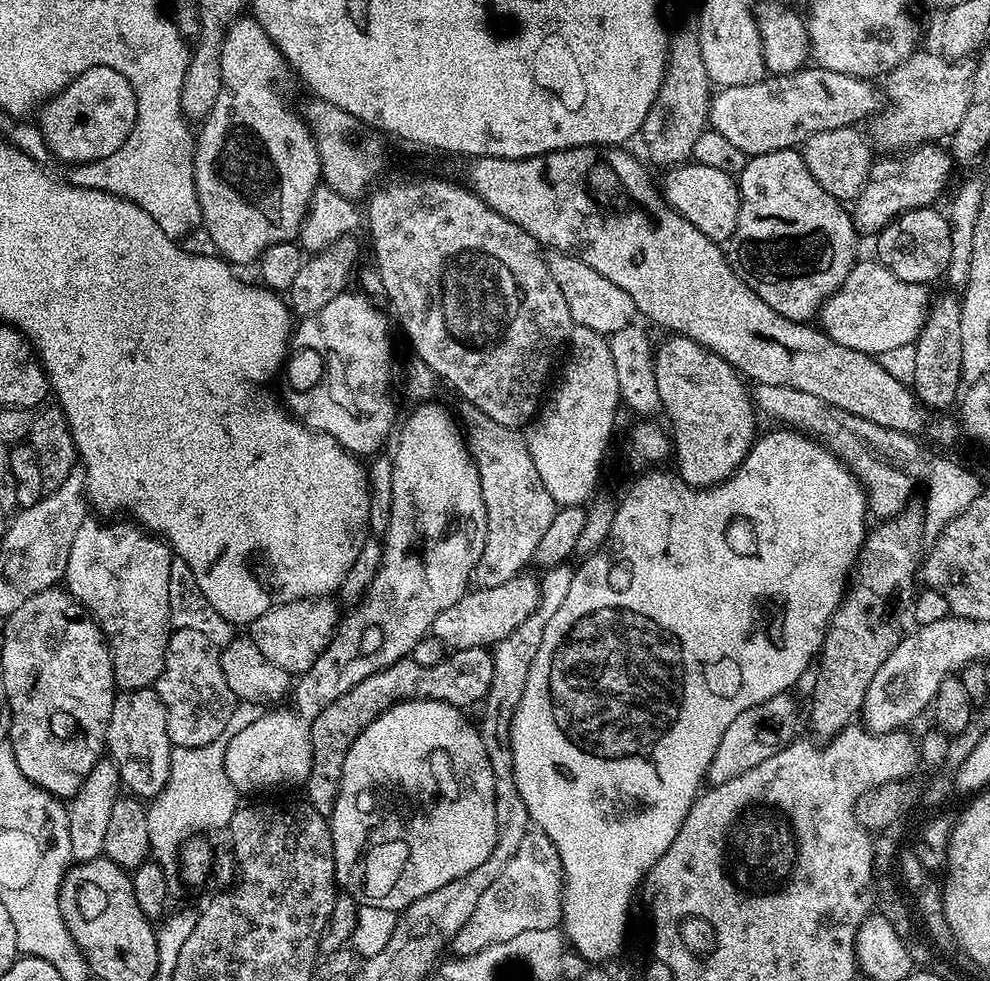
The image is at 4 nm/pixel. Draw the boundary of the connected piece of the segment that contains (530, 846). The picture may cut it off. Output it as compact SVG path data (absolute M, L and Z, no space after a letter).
M529 830L498 878L482 892L474 912L453 937L450 948L459 956L468 956L491 944L505 944L526 930L556 928L561 923L560 901L563 895L564 867L554 842L550 842L542 831Z

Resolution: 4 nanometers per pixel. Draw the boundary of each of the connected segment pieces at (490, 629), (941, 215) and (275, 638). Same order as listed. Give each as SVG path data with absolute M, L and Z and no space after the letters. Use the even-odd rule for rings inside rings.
M521 574L510 578L510 582L502 582L502 586L473 587L465 592L462 598L458 598L454 606L446 606L446 610L442 610L438 618L434 618L431 635L438 637L448 650L461 652L471 648L491 649L521 626L522 622L537 615L540 584L528 575Z
M921 206L911 212L903 212L875 237L875 255L879 263L886 265L907 284L931 285L931 280L940 280L947 270L951 250L951 226L948 216L943 211L935 212L936 210L932 206Z
M313 598L310 600L291 600L285 604L273 603L265 607L264 612L250 625L250 635L254 646L290 674L303 674L318 662L336 633L338 615L336 616L335 599Z

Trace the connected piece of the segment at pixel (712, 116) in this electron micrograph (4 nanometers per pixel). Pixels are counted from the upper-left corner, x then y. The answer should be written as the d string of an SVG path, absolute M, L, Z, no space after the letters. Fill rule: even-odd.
M805 66L798 72L785 76L769 75L750 86L730 86L720 88L708 105L708 122L711 131L723 134L733 146L738 146L748 157L770 154L778 150L796 148L803 145L814 134L822 130L838 130L859 125L859 120L867 121L882 107L882 96L871 79L838 74L819 66Z

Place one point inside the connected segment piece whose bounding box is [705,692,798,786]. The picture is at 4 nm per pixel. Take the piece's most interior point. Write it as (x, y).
(748, 741)

